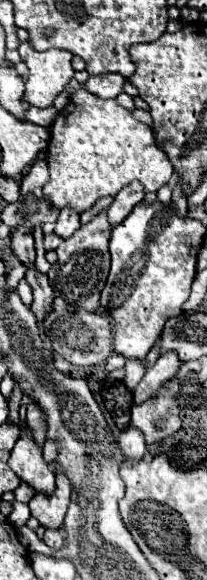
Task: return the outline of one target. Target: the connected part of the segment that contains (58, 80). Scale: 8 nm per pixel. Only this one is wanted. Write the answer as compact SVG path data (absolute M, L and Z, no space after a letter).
M29 43L19 45L21 61L29 67L29 77L25 81L23 99L33 107L51 107L55 97L73 77L71 53L61 49L33 51Z

